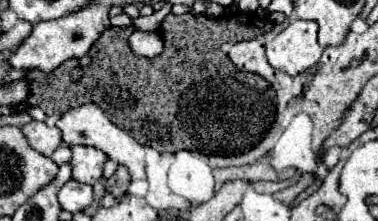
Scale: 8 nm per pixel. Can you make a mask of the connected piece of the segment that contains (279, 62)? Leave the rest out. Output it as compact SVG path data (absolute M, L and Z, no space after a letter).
M292 21L266 45L268 63L288 75L298 75L318 63L322 47L316 41L316 21Z

